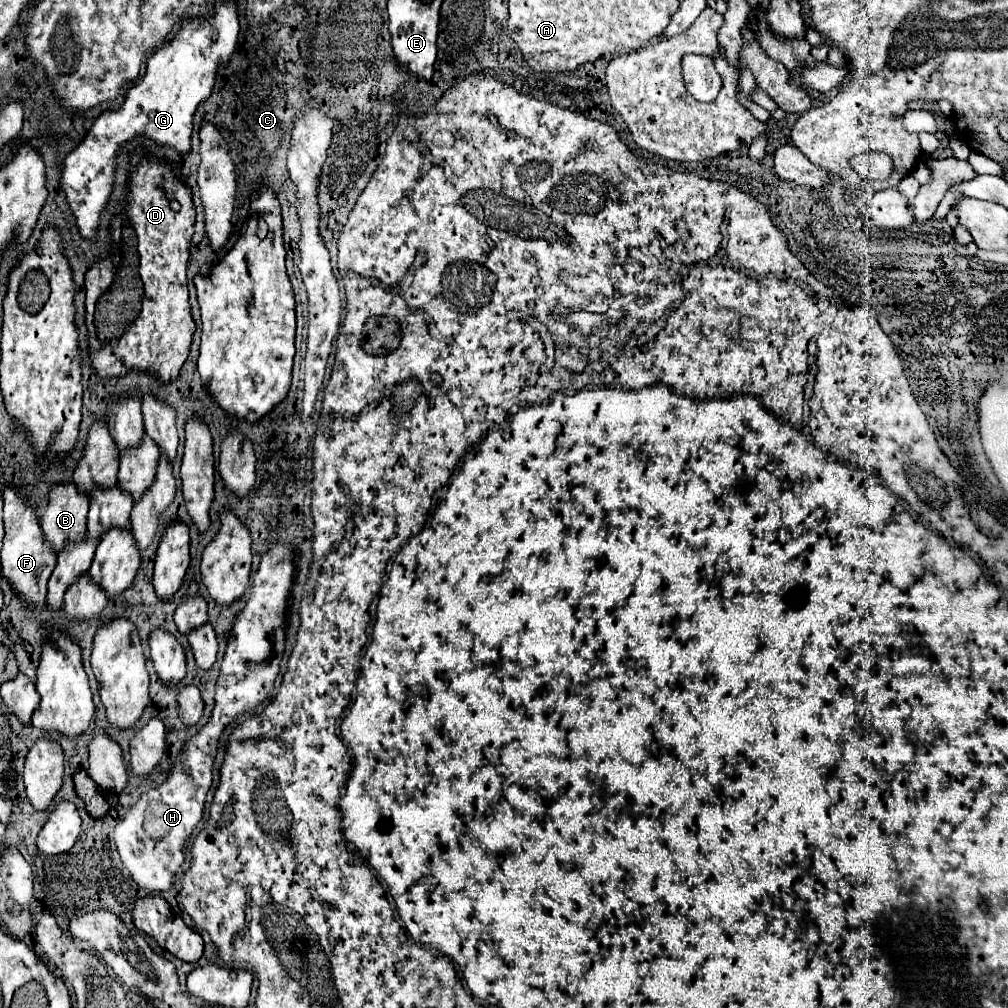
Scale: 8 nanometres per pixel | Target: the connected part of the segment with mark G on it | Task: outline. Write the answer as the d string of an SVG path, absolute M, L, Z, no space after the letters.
M217 1L215 17L209 21L183 21L175 39L151 55L145 77L129 89L121 109L105 111L91 127L85 141L65 159L59 187L67 197L83 239L97 239L99 217L113 191L117 171L115 157L121 143L145 137L163 147L173 147L181 155L189 153L193 115L199 103L211 95L219 63L229 61L237 45L237 9L231 3L221 5L223 3Z

